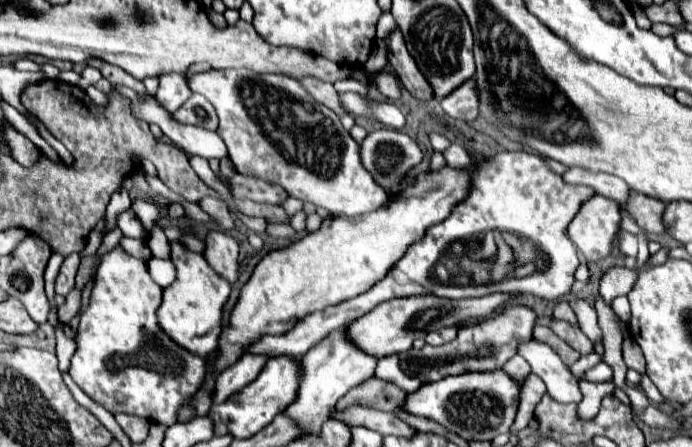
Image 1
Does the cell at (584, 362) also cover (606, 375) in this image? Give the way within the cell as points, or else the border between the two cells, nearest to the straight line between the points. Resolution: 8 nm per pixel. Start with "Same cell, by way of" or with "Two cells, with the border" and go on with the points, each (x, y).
Two cells, with the border (582, 379), (583, 374), (587, 370), (590, 370), (591, 368), (593, 368), (593, 366), (596, 366), (600, 361), (602, 361)

